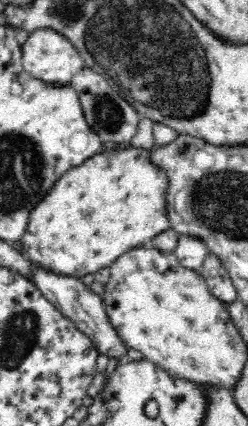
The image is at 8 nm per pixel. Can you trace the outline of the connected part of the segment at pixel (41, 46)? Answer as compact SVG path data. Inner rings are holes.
M52 29L30 33L21 51L24 70L54 87L71 86L74 73L84 64L76 47Z

